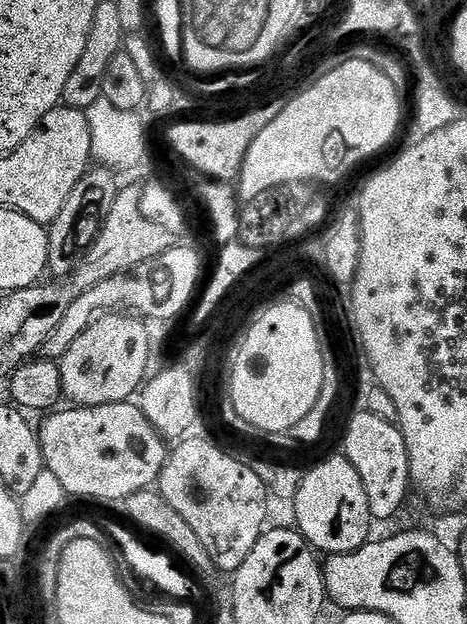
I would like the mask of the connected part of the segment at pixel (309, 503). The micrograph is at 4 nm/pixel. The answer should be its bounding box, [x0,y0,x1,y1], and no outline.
[293,458,373,555]

